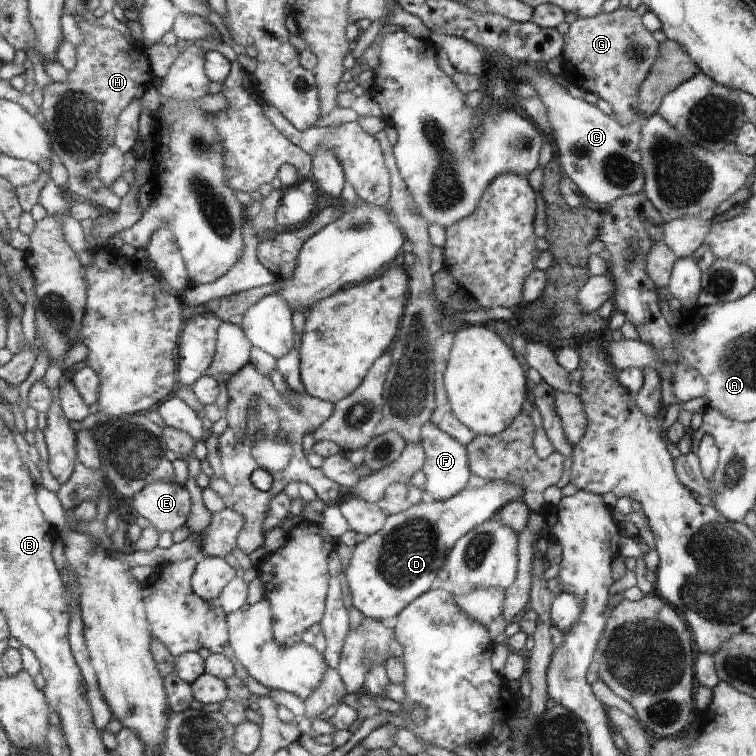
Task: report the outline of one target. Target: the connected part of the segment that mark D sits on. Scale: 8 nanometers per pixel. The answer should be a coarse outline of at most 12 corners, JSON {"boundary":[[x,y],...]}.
{"boundary":[[509,481],[389,515],[344,570],[365,617],[430,591],[464,534],[525,488]]}

